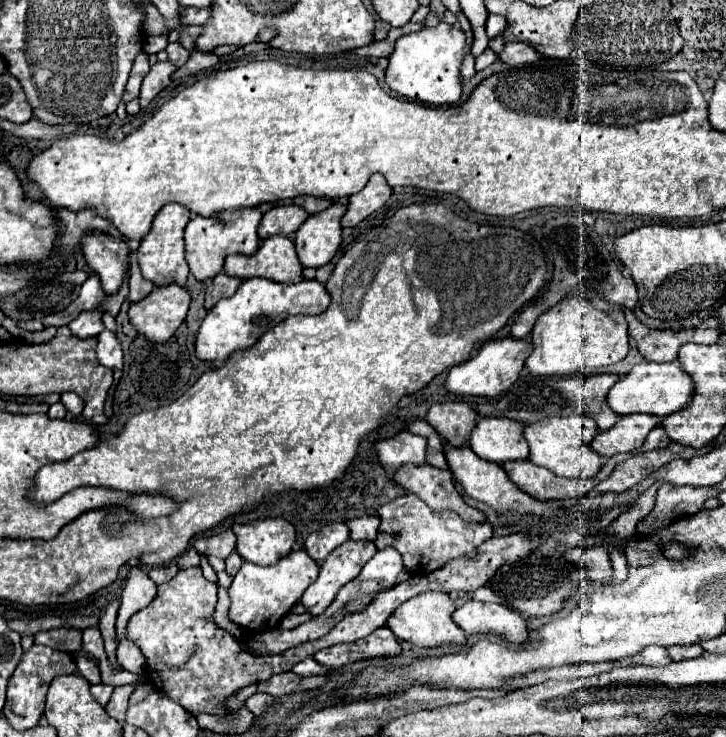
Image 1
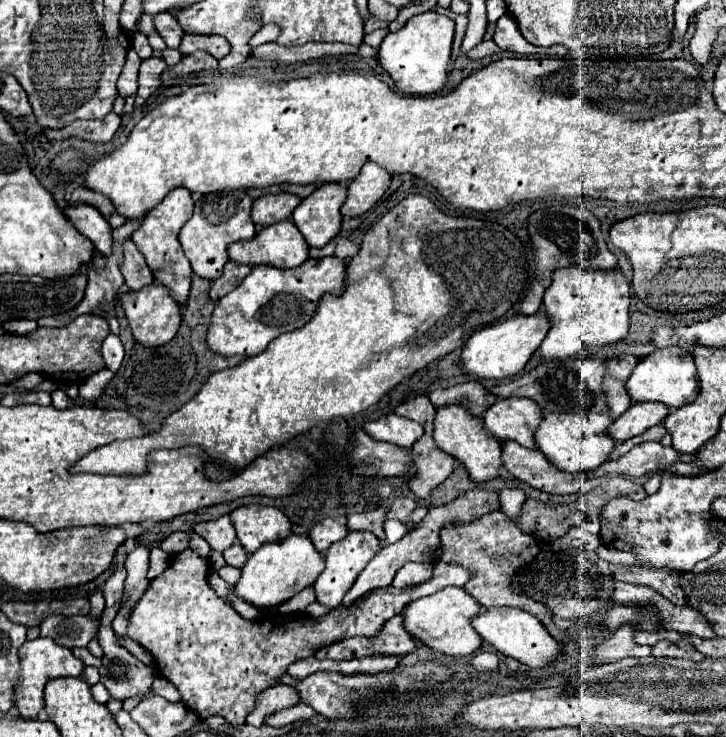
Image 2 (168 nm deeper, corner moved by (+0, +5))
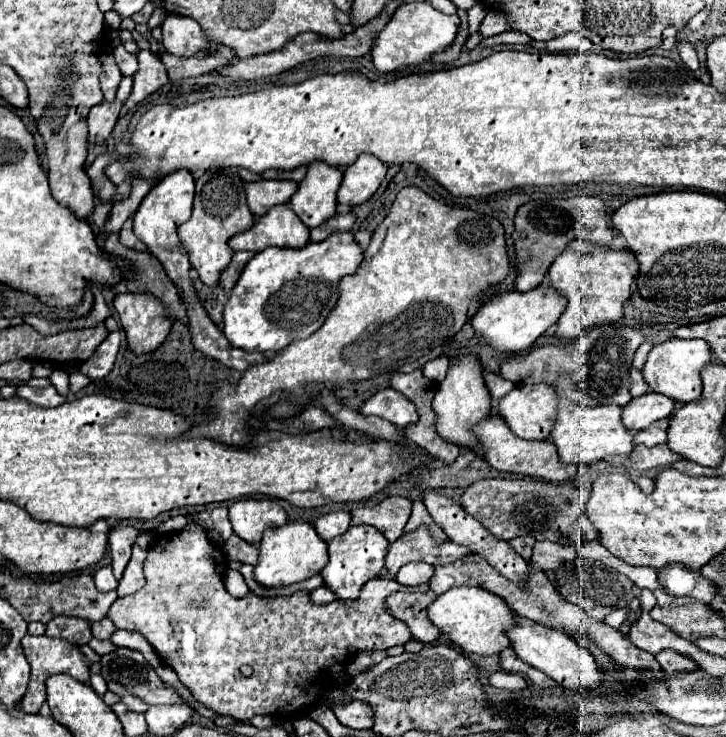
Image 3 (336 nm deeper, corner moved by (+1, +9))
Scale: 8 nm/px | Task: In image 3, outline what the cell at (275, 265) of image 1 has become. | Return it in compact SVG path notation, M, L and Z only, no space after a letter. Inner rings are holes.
M275 205L255 225L229 239L233 251L259 253L265 247L303 247L309 243L309 227L291 211L289 205Z

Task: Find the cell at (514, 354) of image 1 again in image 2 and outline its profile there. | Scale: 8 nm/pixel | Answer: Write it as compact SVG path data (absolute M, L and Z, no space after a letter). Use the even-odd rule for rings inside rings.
M544 313L514 315L506 321L484 327L468 339L468 343L462 351L462 367L468 375L472 375L476 379L502 381L502 379L514 377L524 369L530 355L540 347L540 343L544 341L548 329L550 327L548 327L548 319L546 319Z

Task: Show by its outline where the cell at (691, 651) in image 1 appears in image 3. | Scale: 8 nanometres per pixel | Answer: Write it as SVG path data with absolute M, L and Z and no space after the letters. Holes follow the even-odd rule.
M663 651L663 653L655 655L655 659L659 661L661 669L663 669L667 674L682 671L689 672L698 668L693 661L685 659L683 655L679 655L679 653L675 653L675 651Z

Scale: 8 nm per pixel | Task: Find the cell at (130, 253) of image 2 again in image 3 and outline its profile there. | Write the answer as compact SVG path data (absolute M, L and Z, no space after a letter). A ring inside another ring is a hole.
M129 217L129 219L125 221L125 227L119 231L119 235L121 235L121 243L123 243L125 247L137 249L137 251L145 251L147 247L145 247L145 243L141 243L141 241L135 237L135 233L133 233L133 229L131 229L131 223L133 223L133 219Z

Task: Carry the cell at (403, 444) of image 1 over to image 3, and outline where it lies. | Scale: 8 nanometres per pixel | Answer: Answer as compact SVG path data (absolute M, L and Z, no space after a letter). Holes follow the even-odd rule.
M395 389L377 391L373 397L369 397L363 403L361 413L363 415L383 417L383 419L391 421L397 427L407 427L407 425L417 421L415 405L409 399L405 399L405 395L401 395Z

